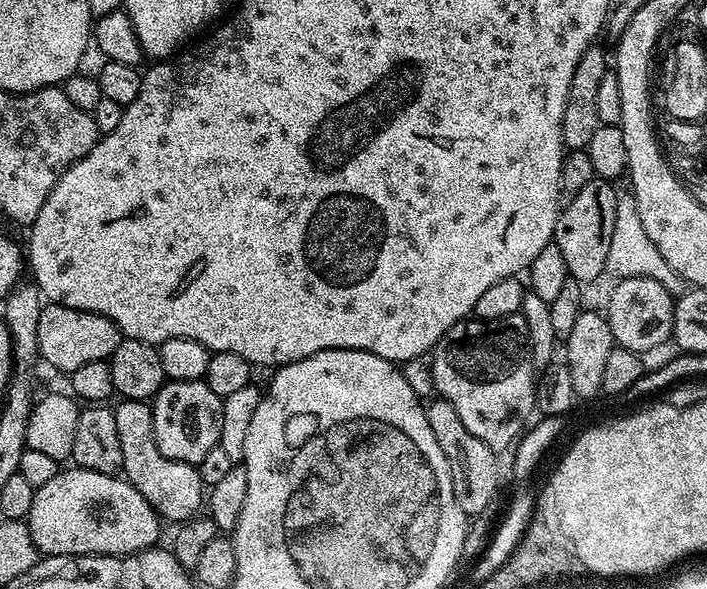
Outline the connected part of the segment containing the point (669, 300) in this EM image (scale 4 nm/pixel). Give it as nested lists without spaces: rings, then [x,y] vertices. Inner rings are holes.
[[[626,278],[616,280],[613,285],[606,307],[613,341],[621,348],[641,354],[647,354],[659,344],[669,343],[676,305],[666,286],[662,286],[662,282],[654,282],[654,278]]]

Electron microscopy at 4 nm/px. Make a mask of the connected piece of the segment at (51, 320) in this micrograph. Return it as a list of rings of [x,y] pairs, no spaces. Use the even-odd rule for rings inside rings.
[[[45,303],[38,318],[38,346],[36,351],[39,359],[44,360],[52,368],[64,374],[78,370],[78,366],[86,366],[86,362],[108,360],[120,345],[122,333],[120,327],[110,318],[102,314],[94,314],[86,310],[74,310],[70,306]]]

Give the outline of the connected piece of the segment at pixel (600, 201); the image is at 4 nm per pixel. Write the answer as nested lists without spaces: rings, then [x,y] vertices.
[[[594,178],[567,201],[566,207],[556,218],[554,243],[561,251],[565,270],[584,286],[607,273],[606,253],[610,250],[610,234],[614,234],[614,210],[617,189],[609,181]]]

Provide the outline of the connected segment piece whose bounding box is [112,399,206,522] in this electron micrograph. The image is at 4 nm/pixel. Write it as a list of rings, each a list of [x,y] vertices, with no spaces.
[[[121,399],[120,405],[112,408],[114,426],[118,426],[118,443],[122,445],[122,476],[150,502],[161,521],[191,520],[201,511],[206,500],[206,485],[197,465],[166,458],[154,442],[154,418],[151,403],[143,400]]]

